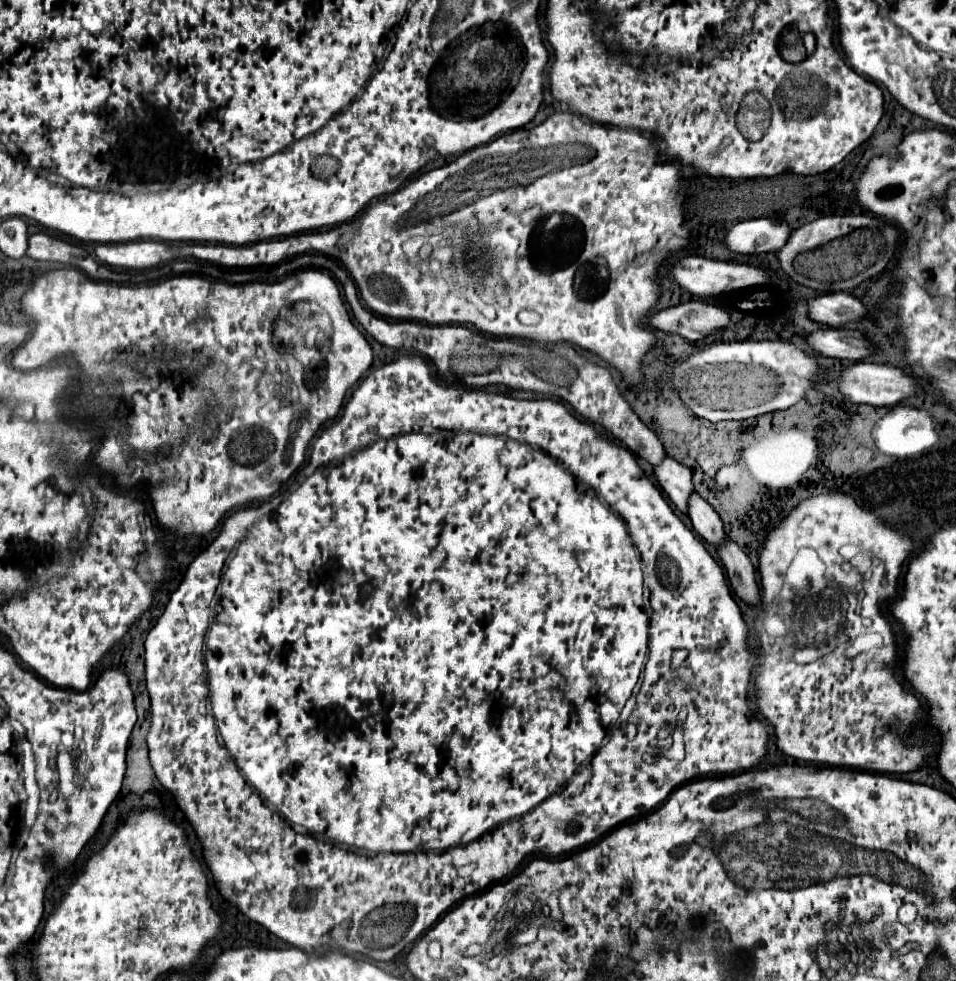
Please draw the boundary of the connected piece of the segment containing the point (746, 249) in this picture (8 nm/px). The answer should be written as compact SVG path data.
M755 218L735 224L725 234L725 244L739 254L763 254L777 252L787 244L793 228L787 222L773 218Z

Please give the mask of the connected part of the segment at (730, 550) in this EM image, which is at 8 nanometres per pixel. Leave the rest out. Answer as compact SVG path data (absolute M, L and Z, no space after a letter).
M727 540L723 548L719 548L719 556L727 568L727 578L733 592L749 606L757 608L761 604L761 592L755 582L755 570L751 560L733 540Z

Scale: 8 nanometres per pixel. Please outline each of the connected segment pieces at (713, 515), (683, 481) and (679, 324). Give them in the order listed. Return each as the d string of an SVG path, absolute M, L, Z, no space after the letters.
M693 494L689 500L689 518L691 518L693 530L705 542L713 544L715 548L719 548L727 540L727 534L723 530L723 522L721 522L719 514L699 494Z
M667 456L663 460L663 464L655 468L655 476L657 476L661 488L671 498L671 502L683 514L687 514L687 500L689 500L691 492L695 492L693 482L691 482L691 470L683 464L679 464L677 460L673 460L671 456Z
M687 302L651 316L651 326L663 332L679 334L687 340L703 340L725 328L731 316L723 308L707 302Z

